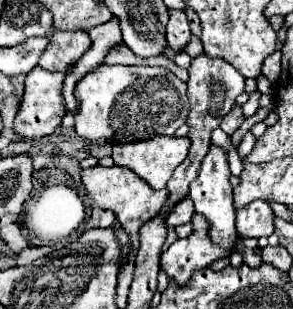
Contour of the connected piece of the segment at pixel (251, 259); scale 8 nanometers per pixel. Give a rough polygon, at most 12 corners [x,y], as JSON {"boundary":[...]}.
{"boundary":[[234,245],[234,251],[244,255],[244,263],[248,267],[260,267],[262,259],[254,251]]}

